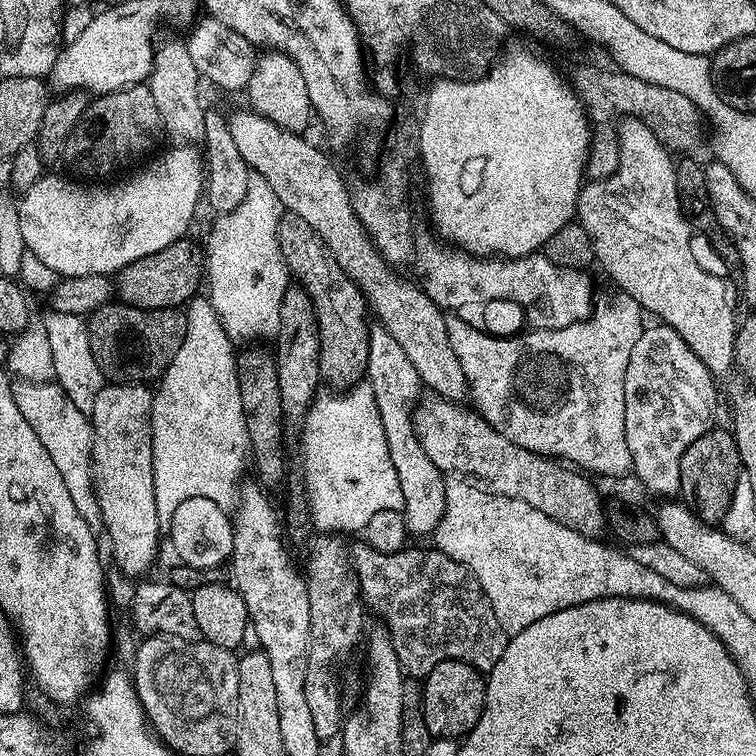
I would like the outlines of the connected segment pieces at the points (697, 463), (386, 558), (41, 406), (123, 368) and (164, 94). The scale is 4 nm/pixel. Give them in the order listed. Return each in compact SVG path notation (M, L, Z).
M713 426L706 434L690 442L686 454L682 454L679 495L699 520L713 526L719 525L724 519L730 498L734 498L734 486L738 486L741 474L742 465L736 439L727 427Z
M367 541L358 542L351 545L349 557L359 582L361 599L369 611L374 610L384 618L383 623L388 629L400 667L409 677L422 680L440 662L452 660L464 661L484 674L492 670L498 658L502 658L505 653L510 638L498 625L498 618L495 617L481 584L464 565L437 548L403 548L396 552L380 553L368 545Z
M16 380L12 386L14 403L22 410L22 418L30 422L30 430L38 434L38 442L46 446L46 454L58 466L58 474L62 474L62 482L66 482L66 490L70 490L70 498L78 514L86 518L86 522L100 518L100 507L96 501L96 491L92 485L92 422L91 419L60 389L55 382L30 382Z
M123 302L103 304L97 312L87 317L90 334L90 350L94 350L94 362L102 370L108 382L156 382L170 366L178 346L186 338L187 315L180 308L135 308Z
M170 38L157 45L154 53L154 62L152 71L149 75L148 85L151 93L154 97L154 102L157 103L157 107L164 124L165 133L171 138L176 139L173 141L182 144L198 144L201 143L205 136L205 123L204 116L206 112L205 103L202 104L202 100L199 96L200 75L197 67L194 66L194 62L191 61L189 48L187 43L183 39Z

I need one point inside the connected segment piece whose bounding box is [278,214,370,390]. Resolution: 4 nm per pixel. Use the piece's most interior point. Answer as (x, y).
(339, 305)

